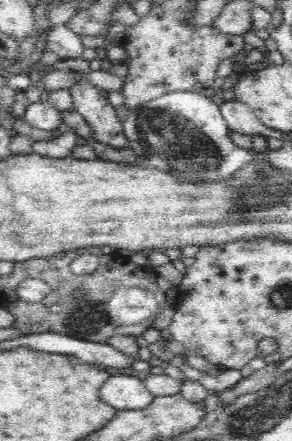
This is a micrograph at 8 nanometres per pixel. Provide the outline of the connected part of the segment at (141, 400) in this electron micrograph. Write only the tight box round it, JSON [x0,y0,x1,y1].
[98,373,156,411]

